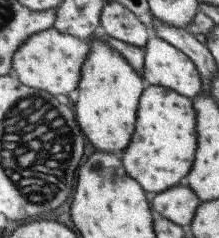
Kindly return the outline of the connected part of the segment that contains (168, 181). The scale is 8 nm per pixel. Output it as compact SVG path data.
M146 85L138 100L138 114L130 146L122 154L124 172L144 186L144 192L162 192L176 186L188 174L196 150L192 100L164 86Z

